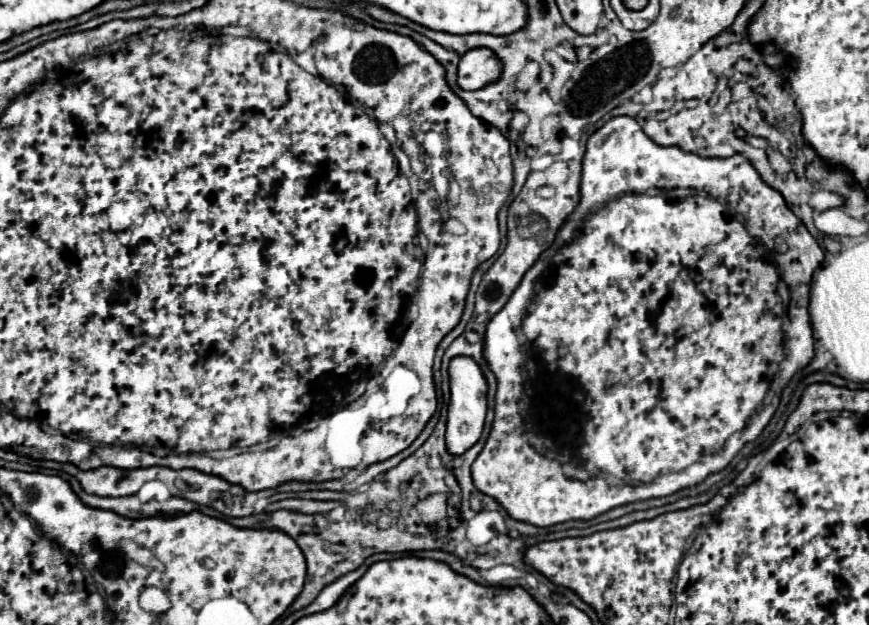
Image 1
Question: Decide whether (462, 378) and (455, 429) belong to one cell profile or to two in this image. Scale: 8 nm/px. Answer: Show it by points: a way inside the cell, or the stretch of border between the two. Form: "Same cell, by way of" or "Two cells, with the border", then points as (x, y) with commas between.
Same cell, by way of (458, 404)

